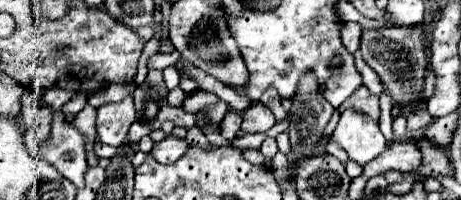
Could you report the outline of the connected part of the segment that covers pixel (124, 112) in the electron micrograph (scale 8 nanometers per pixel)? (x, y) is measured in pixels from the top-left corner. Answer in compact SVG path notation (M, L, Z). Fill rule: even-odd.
M125 97L119 103L107 103L97 109L97 135L99 141L105 145L119 147L127 133L129 125L133 123L135 109L133 109L133 99Z

